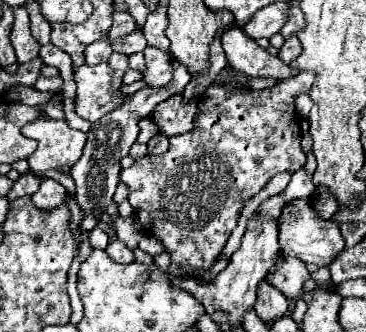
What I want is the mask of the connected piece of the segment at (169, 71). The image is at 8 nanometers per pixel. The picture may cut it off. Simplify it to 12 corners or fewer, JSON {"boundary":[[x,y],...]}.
{"boundary":[[145,48],[149,86],[165,86],[173,76],[171,54]]}

